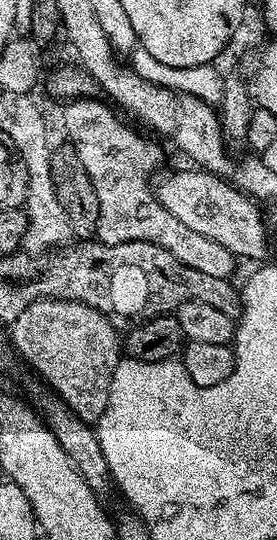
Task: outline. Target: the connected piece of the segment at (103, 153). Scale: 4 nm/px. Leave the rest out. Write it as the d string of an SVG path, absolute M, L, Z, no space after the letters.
M84 98L81 100L70 101L70 103L64 107L67 109L63 112L63 128L67 131L68 138L75 140L71 142L73 142L77 158L81 158L81 166L85 166L85 174L89 174L89 182L93 182L93 190L97 190L97 202L99 203L99 231L97 233L97 239L99 239L102 244L120 244L121 242L129 242L130 240L133 242L153 242L157 246L161 246L165 250L169 250L169 254L173 254L173 258L177 258L185 266L189 266L193 270L201 270L201 274L213 274L213 278L221 278L222 280L228 279L228 277L232 275L230 272L234 270L235 264L237 264L236 257L232 256L230 250L225 246L221 246L209 238L201 238L201 234L197 234L194 230L189 230L189 226L184 226L181 222L177 222L177 218L173 218L173 214L169 214L169 210L165 210L160 206L152 185L151 188L147 185L147 175L149 175L150 172L158 170L159 163L163 160L162 150L159 149L149 137L142 136L141 133L134 132L129 125L123 124L122 118L124 119L124 117L120 115L120 113L116 111L110 103L107 104L102 104L102 102L99 101L99 98Z

